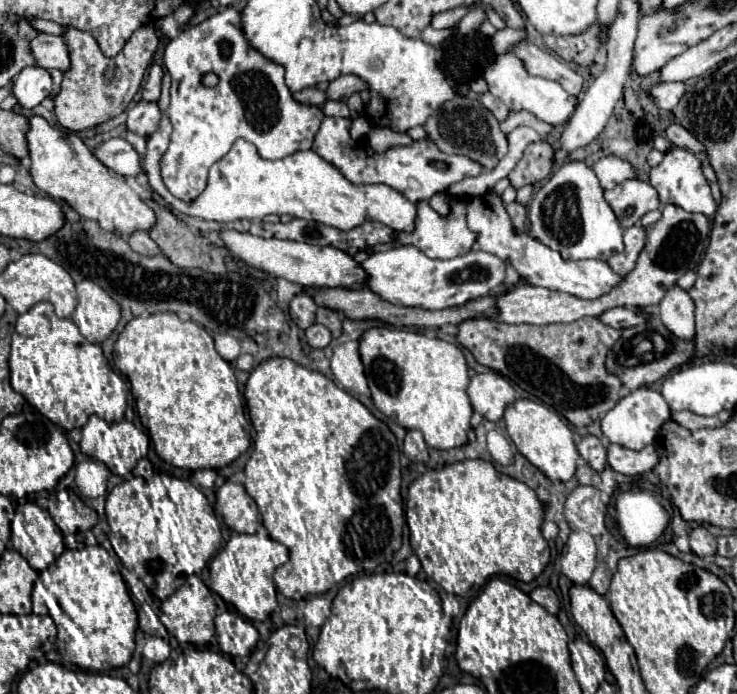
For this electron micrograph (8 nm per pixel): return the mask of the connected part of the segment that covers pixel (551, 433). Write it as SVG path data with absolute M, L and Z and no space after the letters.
M518 399L516 403L508 405L504 413L506 421L506 431L518 451L534 465L538 467L550 481L568 481L576 473L576 461L578 461L578 451L574 443L574 433L572 429L550 409L546 409L540 403L528 401L528 399Z

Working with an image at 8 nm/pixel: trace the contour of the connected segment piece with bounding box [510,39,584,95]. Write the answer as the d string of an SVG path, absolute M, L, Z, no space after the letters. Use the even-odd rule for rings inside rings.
M522 39L518 41L512 49L510 49L512 55L516 55L526 71L530 75L536 75L536 77L544 77L544 79L552 79L552 81L558 81L570 95L580 95L582 91L582 85L584 85L584 79L562 59L556 59L554 55L550 55L548 51L542 51L538 49L534 43L530 43L528 39Z

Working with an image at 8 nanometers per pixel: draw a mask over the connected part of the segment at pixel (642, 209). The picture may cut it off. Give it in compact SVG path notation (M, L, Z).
M630 179L610 191L604 191L604 199L624 229L636 225L644 213L660 207L656 189L640 179Z

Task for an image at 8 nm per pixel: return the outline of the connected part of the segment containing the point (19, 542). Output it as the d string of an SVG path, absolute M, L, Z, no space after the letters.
M27 502L16 507L16 517L12 521L12 547L36 571L42 571L64 551L64 537L48 511Z

